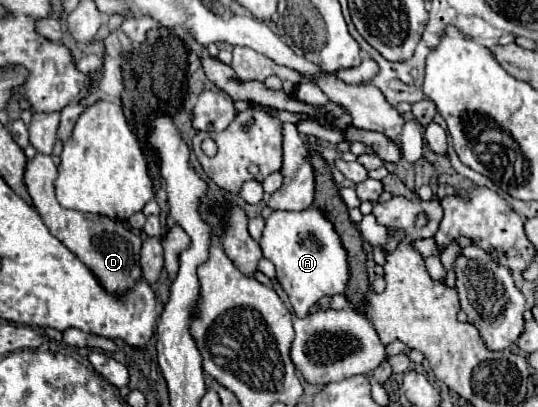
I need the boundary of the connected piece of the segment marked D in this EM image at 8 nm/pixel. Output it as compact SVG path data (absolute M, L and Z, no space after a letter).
M37 153L35 159L27 163L25 185L29 189L29 195L33 197L37 213L43 217L49 231L91 269L91 273L99 279L101 287L109 295L121 297L127 289L135 285L137 279L143 277L143 271L139 265L139 251L141 251L139 235L127 229L121 221L61 207L55 197L55 179L57 179L57 167L49 155Z

